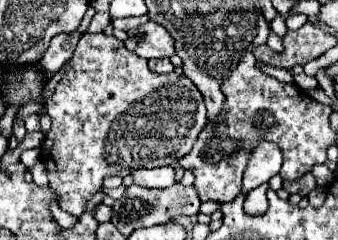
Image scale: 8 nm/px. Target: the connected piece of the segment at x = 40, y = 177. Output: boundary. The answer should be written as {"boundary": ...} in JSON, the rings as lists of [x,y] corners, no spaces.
{"boundary":[[[39,161],[34,167],[31,167],[31,175],[33,181],[40,187],[47,186],[49,184],[47,169],[45,168],[45,164]]]}

